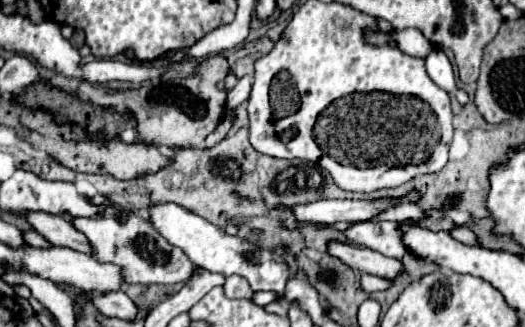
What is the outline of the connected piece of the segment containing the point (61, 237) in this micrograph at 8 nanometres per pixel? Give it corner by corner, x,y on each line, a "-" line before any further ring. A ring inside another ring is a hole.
29,212
27,220
51,244
65,246
83,254
91,254
91,244
87,244
87,238
83,236
83,232
75,232
75,228
71,228
69,220
61,216
45,214
45,212

